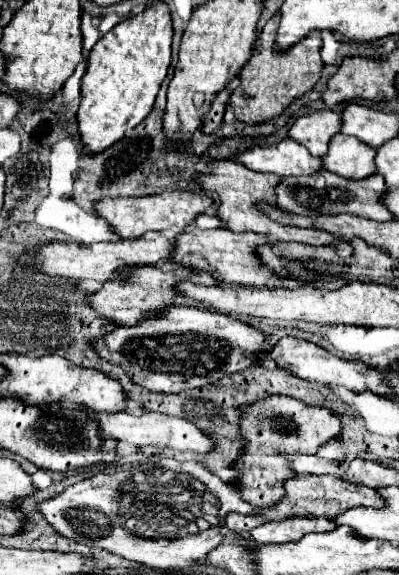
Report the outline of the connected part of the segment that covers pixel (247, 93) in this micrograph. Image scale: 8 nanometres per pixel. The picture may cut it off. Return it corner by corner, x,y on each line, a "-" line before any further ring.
312,31
312,35
308,35
296,47
290,47
284,53
276,53
276,49
254,51
252,59
244,65
240,73
240,85
230,95
230,105
236,119
246,125
260,125
272,121
280,117
294,99
312,91
324,67
320,59
320,45
320,33

